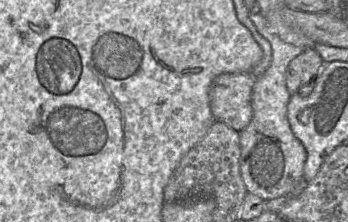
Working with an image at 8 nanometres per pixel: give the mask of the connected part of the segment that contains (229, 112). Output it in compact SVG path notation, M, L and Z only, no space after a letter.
M251 72L220 74L209 90L213 118L236 131L246 128L252 120L252 89L255 78Z

